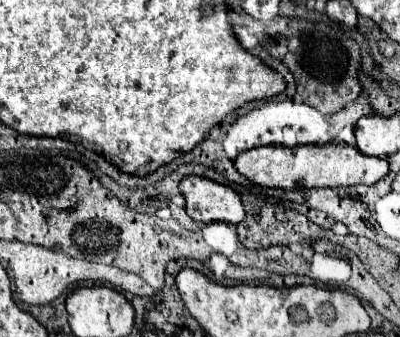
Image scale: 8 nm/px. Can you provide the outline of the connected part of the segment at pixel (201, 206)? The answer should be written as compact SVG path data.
M188 175L180 181L180 193L186 199L188 215L198 223L224 221L238 225L244 219L240 195L228 185L200 175Z

